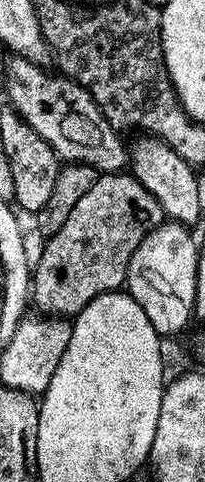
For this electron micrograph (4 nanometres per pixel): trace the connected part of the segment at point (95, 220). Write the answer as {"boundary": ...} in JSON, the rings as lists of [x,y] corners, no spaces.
{"boundary":[[[123,171],[97,175],[94,186],[74,206],[61,230],[44,242],[46,244],[34,270],[34,284],[30,286],[31,291],[34,290],[37,309],[47,315],[75,316],[96,296],[123,289],[134,250],[138,250],[146,234],[153,232],[165,220],[162,206],[158,206],[154,194],[138,183],[135,176]]]}

